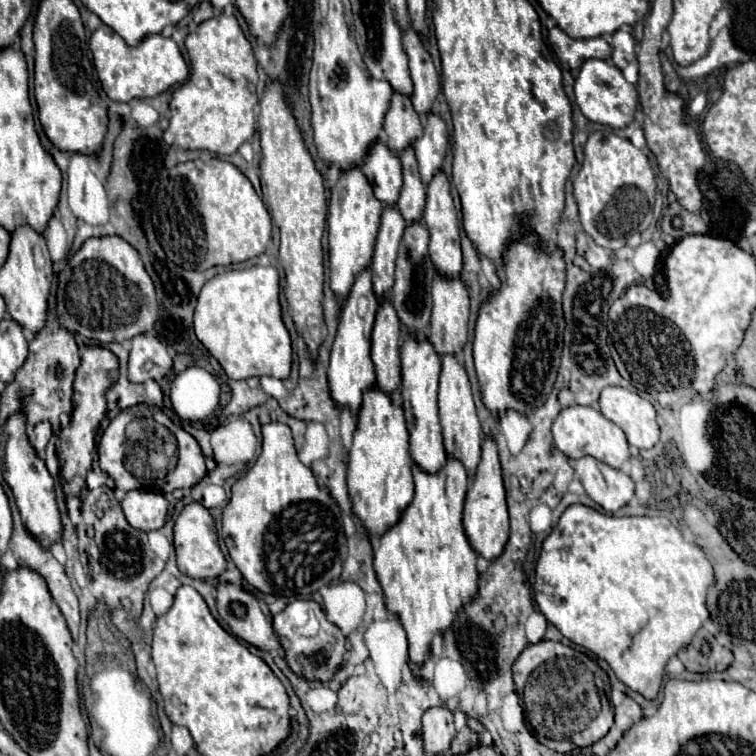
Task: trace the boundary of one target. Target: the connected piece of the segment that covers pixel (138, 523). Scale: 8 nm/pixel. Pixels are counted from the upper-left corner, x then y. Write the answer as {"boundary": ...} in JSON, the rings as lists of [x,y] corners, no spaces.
{"boundary":[[[143,489],[128,491],[125,499],[121,501],[121,507],[129,525],[141,531],[161,529],[168,517],[167,509],[172,509],[164,493]]]}

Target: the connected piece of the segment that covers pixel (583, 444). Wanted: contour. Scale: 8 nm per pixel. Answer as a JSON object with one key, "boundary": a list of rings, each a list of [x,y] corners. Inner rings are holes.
{"boundary":[[[573,405],[573,407],[563,409],[553,423],[553,439],[555,439],[557,449],[571,459],[581,459],[585,455],[591,455],[615,469],[621,469],[621,465],[631,457],[627,439],[625,439],[625,433],[621,431],[621,427],[617,427],[613,421],[605,419],[601,415],[601,411],[597,411],[593,407]]]}

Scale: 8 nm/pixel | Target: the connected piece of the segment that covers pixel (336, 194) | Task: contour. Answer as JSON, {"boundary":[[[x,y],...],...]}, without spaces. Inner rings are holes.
{"boundary":[[[351,169],[339,175],[339,181],[333,187],[329,201],[327,243],[329,243],[329,285],[341,303],[347,299],[357,275],[371,263],[375,239],[379,233],[381,211],[383,205],[375,199],[371,183],[367,181],[361,169]]]}

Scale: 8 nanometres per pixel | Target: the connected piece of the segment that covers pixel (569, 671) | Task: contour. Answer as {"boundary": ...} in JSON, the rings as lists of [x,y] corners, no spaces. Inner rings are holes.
{"boundary":[[[539,641],[537,645],[523,649],[521,657],[513,665],[513,671],[527,673],[523,705],[529,725],[537,735],[555,741],[571,739],[571,743],[575,743],[577,747],[587,747],[607,735],[609,727],[613,725],[613,711],[603,687],[595,685],[591,665],[593,661],[585,653],[577,653],[575,663],[575,649],[555,641]],[[569,687],[573,687],[571,695]]]}

